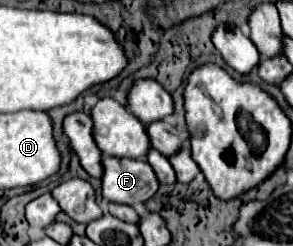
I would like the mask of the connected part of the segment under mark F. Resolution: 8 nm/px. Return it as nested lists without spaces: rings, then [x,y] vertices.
[[[104,159],[102,195],[112,203],[136,205],[156,195],[160,183],[148,161],[140,159]]]

